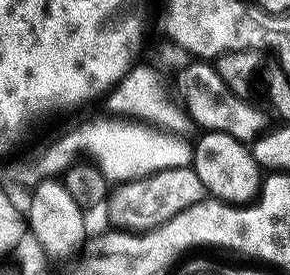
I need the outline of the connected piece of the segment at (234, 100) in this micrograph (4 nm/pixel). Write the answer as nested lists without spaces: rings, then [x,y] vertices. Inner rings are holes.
[[[195,63],[187,65],[179,73],[179,93],[187,104],[187,113],[200,125],[200,130],[213,133],[228,133],[233,139],[244,143],[254,142],[256,137],[263,136],[268,128],[267,117],[246,97],[239,97],[217,75],[214,64]]]

